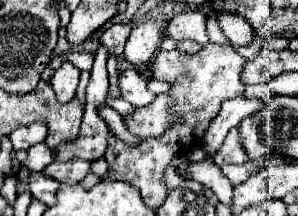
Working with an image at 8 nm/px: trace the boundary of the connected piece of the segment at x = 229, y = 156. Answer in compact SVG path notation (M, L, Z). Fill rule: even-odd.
M238 128L230 130L230 134L226 136L222 148L214 154L214 162L216 166L224 166L224 164L242 164L242 162L248 162L250 158L246 156L242 144L238 142L240 140L240 134L238 134Z

